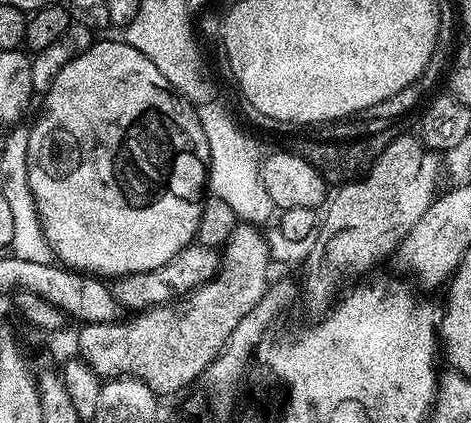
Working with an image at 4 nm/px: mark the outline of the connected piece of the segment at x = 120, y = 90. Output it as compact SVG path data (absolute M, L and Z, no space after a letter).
M120 38L117 39L105 39L102 43L101 40L95 41L86 51L79 53L79 57L67 61L67 65L59 69L55 81L51 81L48 91L43 95L45 112L31 123L27 141L27 175L31 193L35 197L41 228L53 254L64 266L94 277L134 275L167 265L184 247L190 246L196 240L201 204L207 191L209 146L207 133L203 133L203 125L197 116L197 107L184 96L178 95L170 87L166 77L159 73L159 69L139 49L133 48Z

